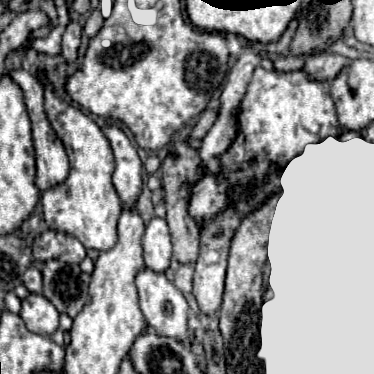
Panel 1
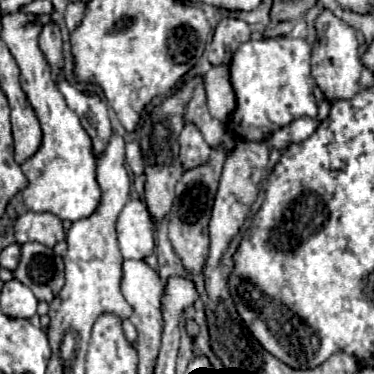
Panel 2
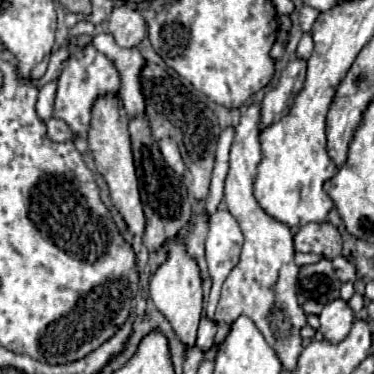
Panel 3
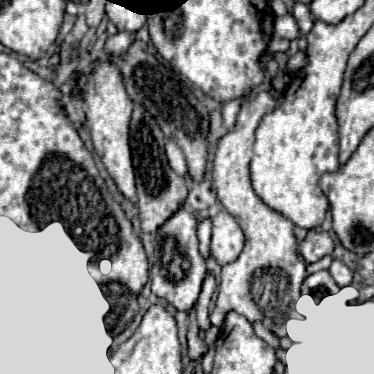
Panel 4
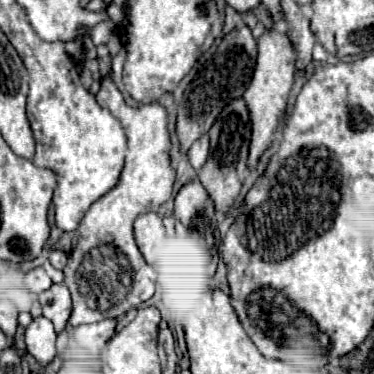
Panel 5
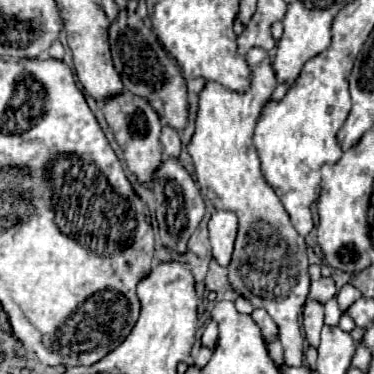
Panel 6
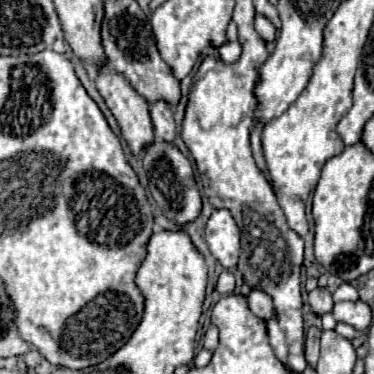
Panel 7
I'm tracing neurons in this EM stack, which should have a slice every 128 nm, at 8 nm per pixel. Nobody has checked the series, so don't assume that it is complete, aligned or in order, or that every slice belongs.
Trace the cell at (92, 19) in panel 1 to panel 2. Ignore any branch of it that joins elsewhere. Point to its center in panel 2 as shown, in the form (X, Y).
(74, 15)

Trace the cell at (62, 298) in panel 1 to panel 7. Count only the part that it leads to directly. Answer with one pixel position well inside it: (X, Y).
(311, 341)

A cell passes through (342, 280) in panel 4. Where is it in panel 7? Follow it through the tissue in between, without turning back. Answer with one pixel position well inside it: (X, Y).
(319, 300)

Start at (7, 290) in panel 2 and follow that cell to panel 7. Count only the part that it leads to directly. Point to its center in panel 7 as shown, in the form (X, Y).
(336, 365)

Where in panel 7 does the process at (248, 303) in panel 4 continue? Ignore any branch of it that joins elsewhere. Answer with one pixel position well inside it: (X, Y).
(219, 109)

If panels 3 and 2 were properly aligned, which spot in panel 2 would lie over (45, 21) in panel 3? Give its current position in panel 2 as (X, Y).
(316, 19)

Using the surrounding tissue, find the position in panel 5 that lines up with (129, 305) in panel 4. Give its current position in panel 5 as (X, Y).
(244, 305)

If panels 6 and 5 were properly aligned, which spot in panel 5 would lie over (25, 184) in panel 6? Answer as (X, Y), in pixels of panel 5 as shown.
(348, 184)

